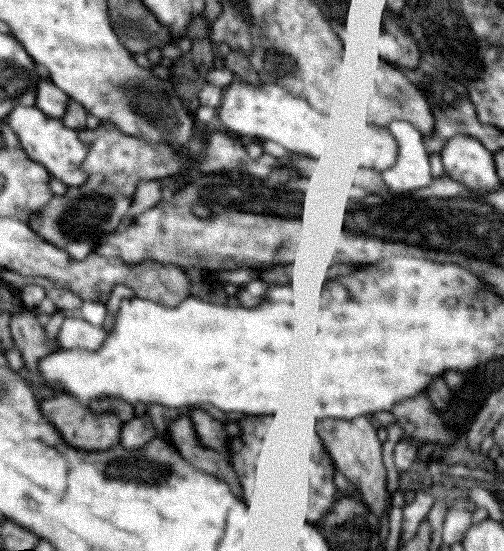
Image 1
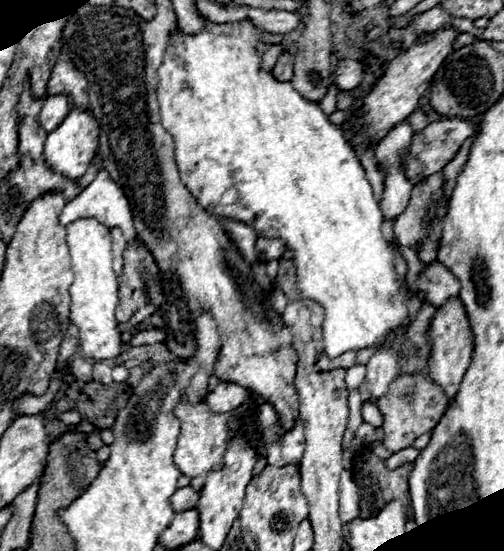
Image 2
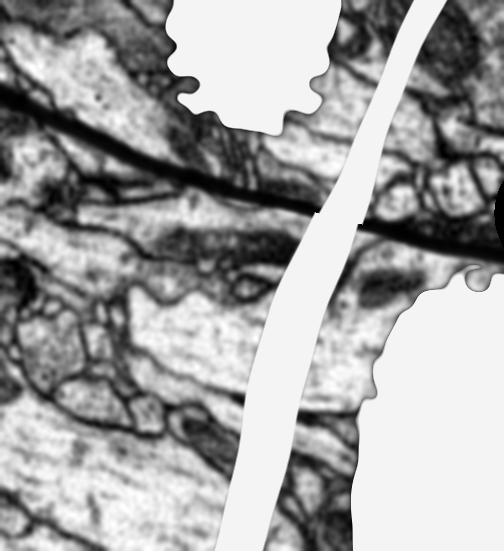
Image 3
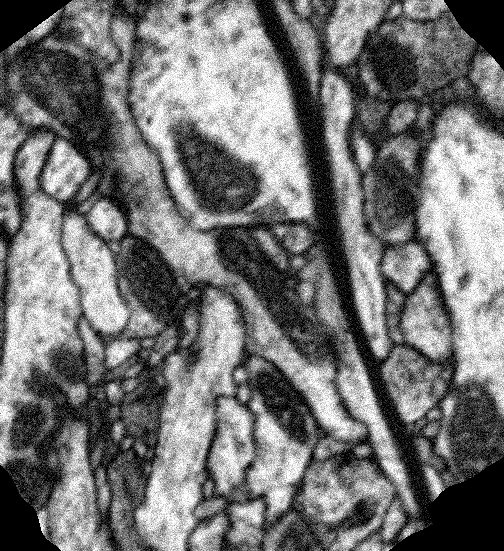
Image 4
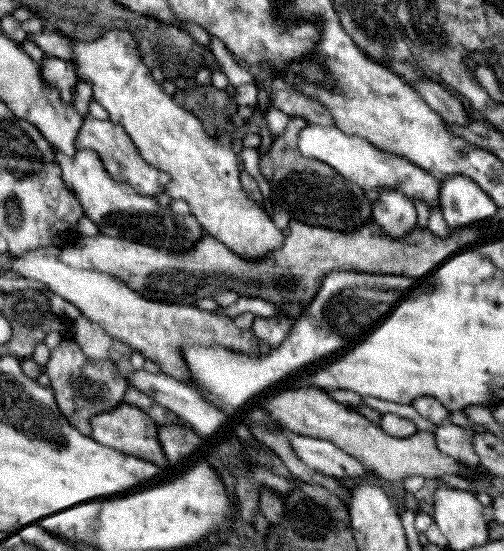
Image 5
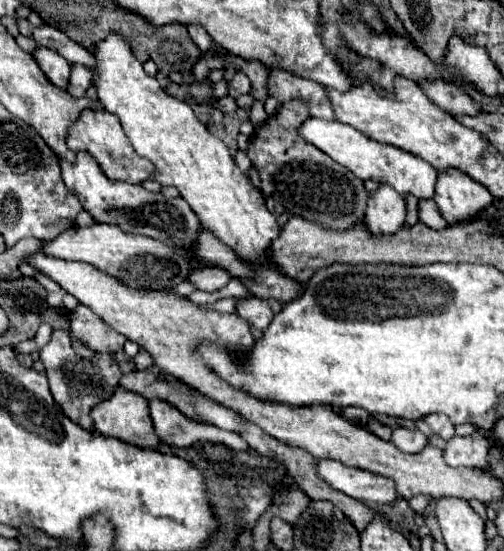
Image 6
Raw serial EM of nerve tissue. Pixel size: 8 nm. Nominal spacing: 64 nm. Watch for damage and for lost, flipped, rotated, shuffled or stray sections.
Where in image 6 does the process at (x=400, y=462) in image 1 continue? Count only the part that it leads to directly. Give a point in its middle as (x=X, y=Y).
(x=408, y=440)

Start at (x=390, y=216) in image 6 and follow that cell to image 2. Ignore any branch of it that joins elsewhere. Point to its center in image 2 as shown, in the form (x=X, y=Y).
(x=102, y=198)

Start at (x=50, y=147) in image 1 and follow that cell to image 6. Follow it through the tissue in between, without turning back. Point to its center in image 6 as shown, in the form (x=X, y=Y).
(x=134, y=209)

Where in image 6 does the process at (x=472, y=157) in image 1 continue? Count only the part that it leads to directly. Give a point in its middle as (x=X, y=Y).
(x=458, y=197)

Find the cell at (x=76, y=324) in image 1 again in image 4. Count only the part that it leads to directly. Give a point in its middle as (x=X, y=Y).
(x=360, y=250)

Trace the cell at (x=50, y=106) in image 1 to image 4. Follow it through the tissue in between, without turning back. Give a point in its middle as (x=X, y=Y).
(x=206, y=540)

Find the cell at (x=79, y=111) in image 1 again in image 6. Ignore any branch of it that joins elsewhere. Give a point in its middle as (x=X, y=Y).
(x=82, y=76)

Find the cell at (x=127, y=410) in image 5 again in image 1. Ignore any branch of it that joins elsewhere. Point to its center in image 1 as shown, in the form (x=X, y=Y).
(x=88, y=433)

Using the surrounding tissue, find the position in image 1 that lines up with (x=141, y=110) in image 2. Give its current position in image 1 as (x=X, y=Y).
(x=471, y=247)

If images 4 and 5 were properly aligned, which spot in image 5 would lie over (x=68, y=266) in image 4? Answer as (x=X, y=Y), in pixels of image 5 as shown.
(x=378, y=143)

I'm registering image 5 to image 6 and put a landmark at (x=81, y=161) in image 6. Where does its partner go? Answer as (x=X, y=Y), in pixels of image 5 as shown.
(x=85, y=168)

